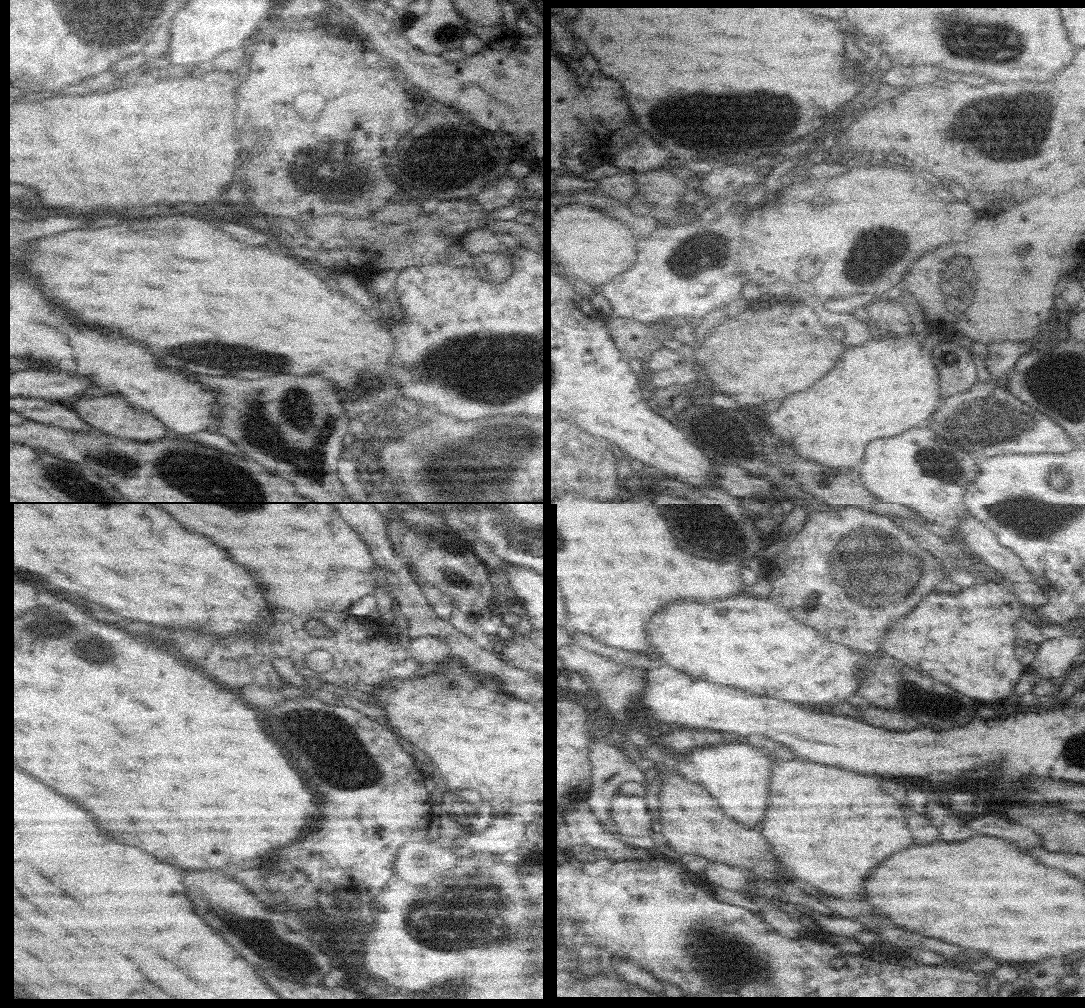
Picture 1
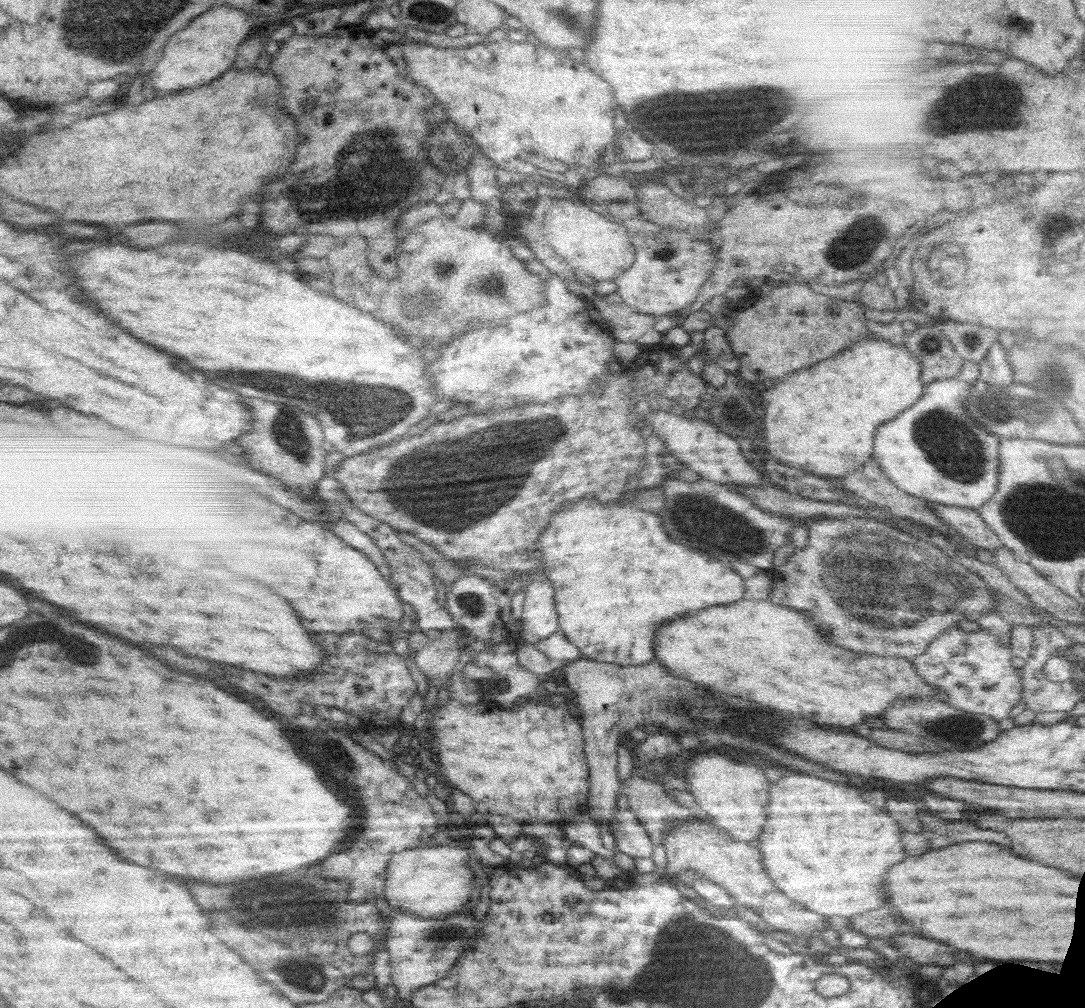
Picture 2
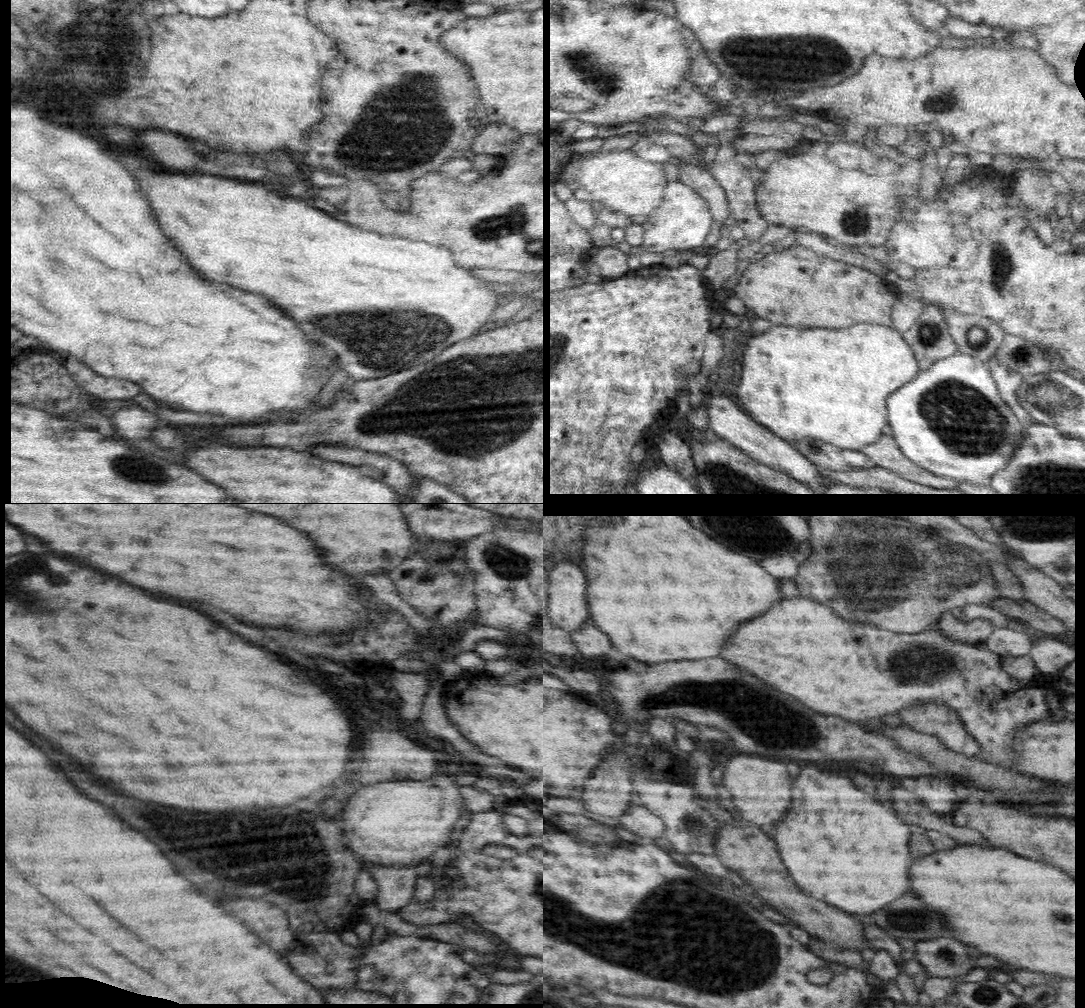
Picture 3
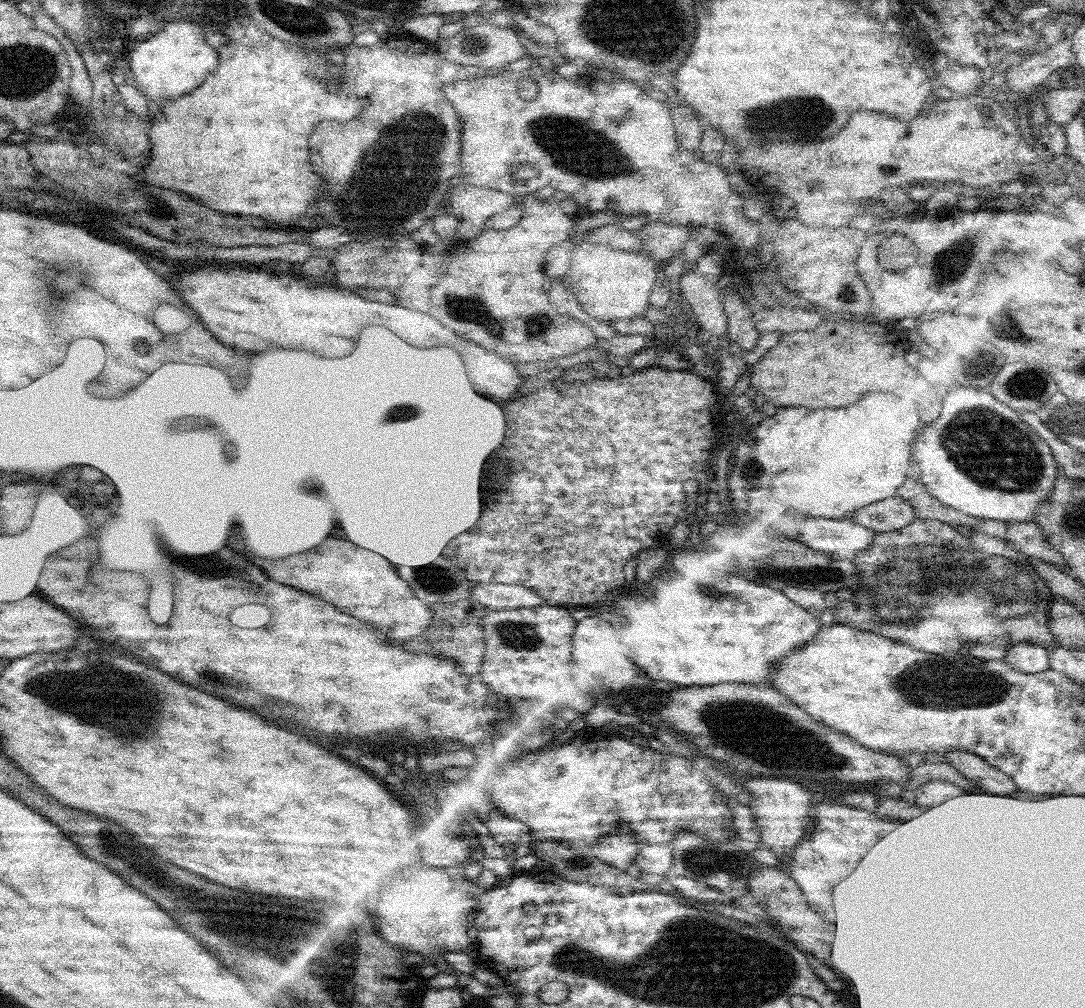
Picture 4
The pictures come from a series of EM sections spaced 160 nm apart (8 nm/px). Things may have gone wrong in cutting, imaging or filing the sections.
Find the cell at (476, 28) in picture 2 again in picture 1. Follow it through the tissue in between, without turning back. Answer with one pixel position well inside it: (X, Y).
(483, 8)

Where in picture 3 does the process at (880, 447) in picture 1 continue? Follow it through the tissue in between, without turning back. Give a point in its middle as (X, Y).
(955, 425)

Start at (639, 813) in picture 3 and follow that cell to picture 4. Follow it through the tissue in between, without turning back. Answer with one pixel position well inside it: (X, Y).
(655, 858)

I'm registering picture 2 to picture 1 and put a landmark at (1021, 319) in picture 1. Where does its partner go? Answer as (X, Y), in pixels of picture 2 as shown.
(1009, 291)

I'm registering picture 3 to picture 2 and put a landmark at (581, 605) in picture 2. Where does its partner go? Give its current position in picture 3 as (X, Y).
(595, 585)

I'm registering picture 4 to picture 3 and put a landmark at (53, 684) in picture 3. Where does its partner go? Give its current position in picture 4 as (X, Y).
(86, 767)

